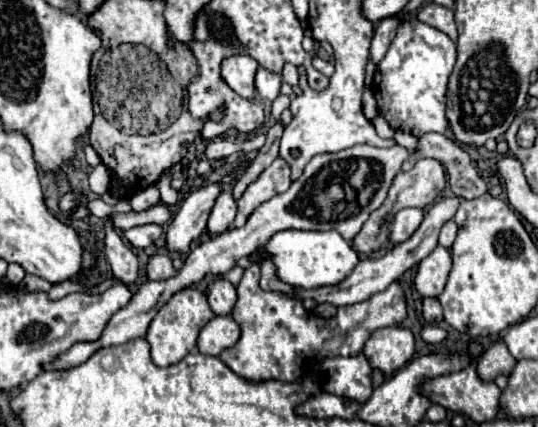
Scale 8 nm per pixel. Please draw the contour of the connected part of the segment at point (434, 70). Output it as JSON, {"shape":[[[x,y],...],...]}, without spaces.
{"shape":[[[412,18],[398,26],[384,60],[378,64],[372,92],[378,102],[378,112],[388,120],[394,130],[402,130],[414,136],[426,132],[448,130],[446,120],[446,84],[450,70],[456,62],[454,42],[440,30]]]}

